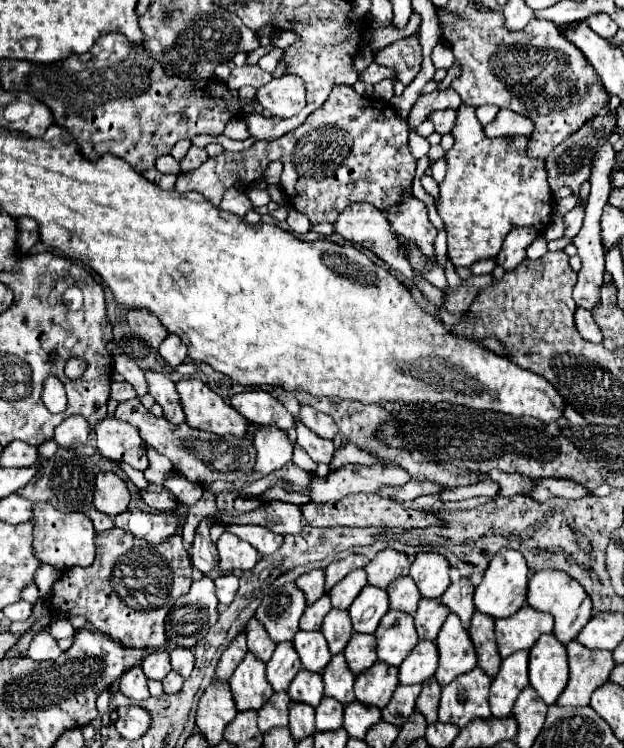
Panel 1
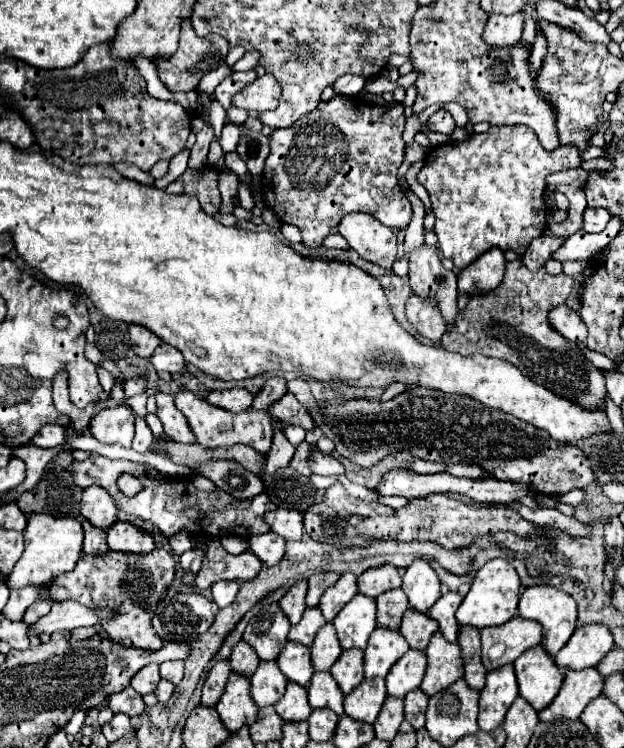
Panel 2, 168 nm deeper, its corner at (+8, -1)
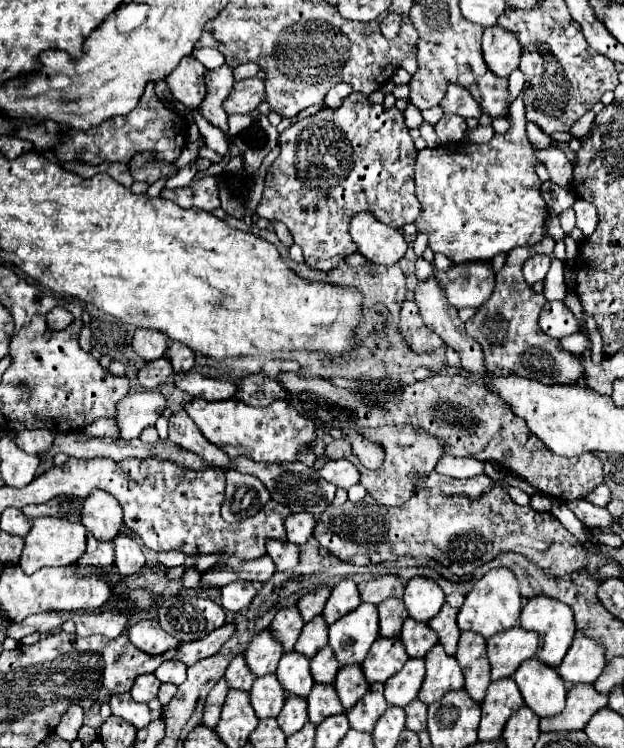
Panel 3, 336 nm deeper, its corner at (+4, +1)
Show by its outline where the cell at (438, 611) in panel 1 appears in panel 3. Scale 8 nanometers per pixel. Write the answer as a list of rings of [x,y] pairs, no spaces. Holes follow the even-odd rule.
[[[407,618],[403,622],[401,640],[403,640],[409,656],[423,658],[437,644],[437,634],[435,634],[435,630],[429,628],[429,624],[417,622],[413,618]]]

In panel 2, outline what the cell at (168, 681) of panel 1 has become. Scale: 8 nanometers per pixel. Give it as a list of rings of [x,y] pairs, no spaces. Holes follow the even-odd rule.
[[[161,680],[159,682],[159,686],[157,686],[157,690],[155,690],[155,694],[157,694],[157,698],[159,698],[159,704],[167,704],[167,700],[171,698],[171,694],[173,694],[173,684],[171,682],[167,682],[167,680]]]

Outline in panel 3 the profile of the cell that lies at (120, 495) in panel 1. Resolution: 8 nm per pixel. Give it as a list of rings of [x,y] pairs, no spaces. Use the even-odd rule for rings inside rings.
[[[93,490],[83,504],[81,522],[99,540],[113,540],[123,526],[123,510],[115,496]]]

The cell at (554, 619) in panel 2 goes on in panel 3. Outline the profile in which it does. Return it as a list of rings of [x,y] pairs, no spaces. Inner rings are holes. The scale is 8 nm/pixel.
[[[533,596],[521,610],[521,626],[539,632],[537,658],[557,668],[575,636],[575,618],[565,602],[549,596]]]

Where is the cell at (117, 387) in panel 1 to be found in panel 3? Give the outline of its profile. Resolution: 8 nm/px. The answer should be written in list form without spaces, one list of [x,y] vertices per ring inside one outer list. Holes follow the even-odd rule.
[[[165,358],[147,362],[139,372],[137,372],[137,380],[145,390],[153,390],[159,388],[161,384],[167,382],[167,378],[173,374],[171,364]]]

